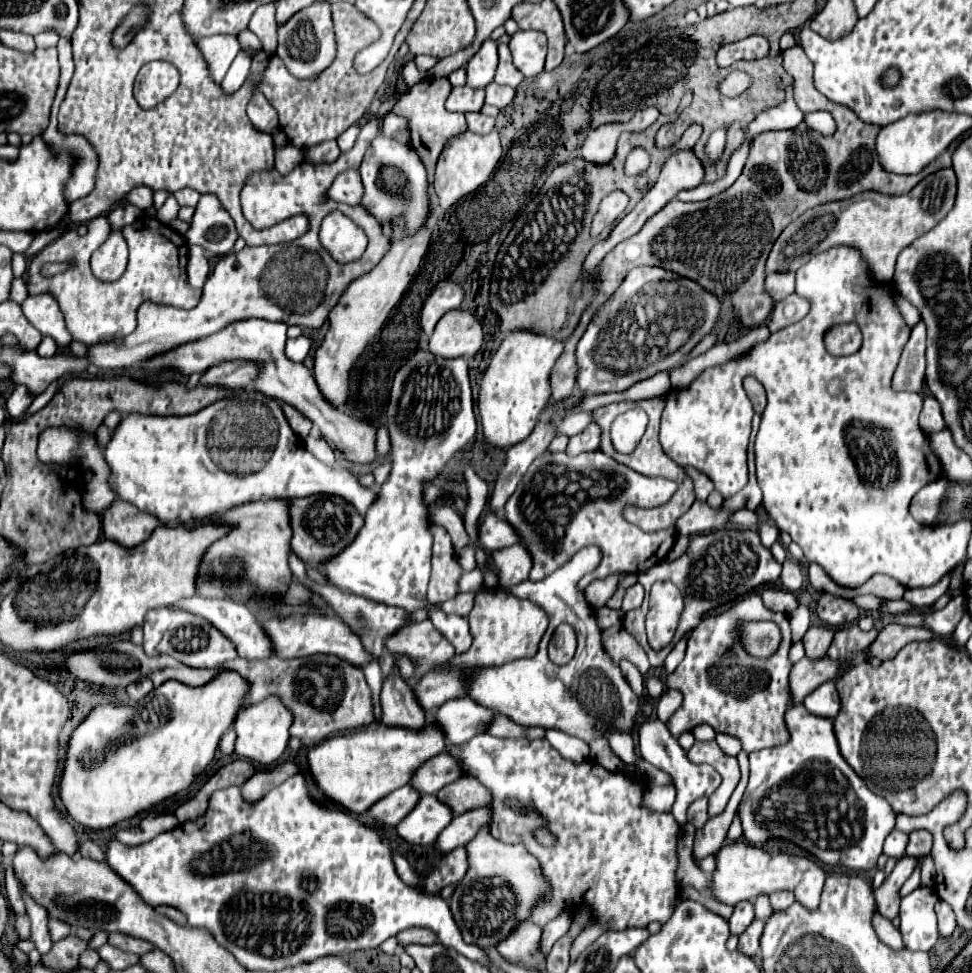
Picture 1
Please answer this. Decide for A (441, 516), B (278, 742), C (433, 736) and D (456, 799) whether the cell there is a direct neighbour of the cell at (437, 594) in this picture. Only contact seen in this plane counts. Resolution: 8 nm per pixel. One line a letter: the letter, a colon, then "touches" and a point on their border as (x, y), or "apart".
A: touches (448, 533)
B: apart
C: apart
D: apart

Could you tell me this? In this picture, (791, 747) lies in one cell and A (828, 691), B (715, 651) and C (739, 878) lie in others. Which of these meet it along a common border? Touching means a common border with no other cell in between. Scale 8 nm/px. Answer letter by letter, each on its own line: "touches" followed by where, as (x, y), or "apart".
A: touches (816, 714)
B: touches (786, 731)
C: touches (751, 844)

